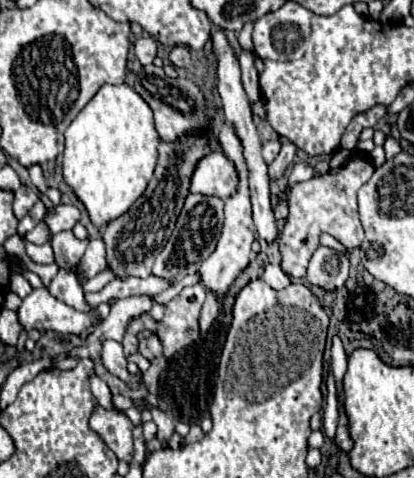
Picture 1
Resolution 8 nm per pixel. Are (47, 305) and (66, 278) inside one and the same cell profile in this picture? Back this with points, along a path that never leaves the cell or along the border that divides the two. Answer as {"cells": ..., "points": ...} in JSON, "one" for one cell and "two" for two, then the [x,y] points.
{"cells":"two","points":[[48,287],[53,297],[59,299],[62,303],[70,305],[70,307],[74,307],[78,311],[86,312],[93,308]]}

